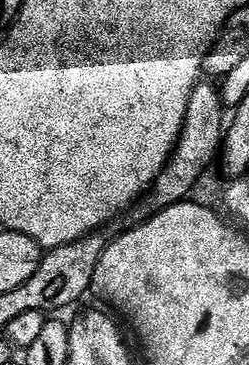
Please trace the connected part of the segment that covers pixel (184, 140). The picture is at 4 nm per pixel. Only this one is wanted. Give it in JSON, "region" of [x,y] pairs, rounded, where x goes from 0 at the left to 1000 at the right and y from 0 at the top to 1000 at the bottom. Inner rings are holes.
{"region":[[[803,222],[771,244],[771,266],[755,277],[755,310],[739,321],[739,342],[715,378],[715,397],[699,408],[699,422],[683,427],[683,438],[667,444],[667,458],[627,485],[618,510],[598,526],[594,548],[602,545],[606,570],[647,573],[655,567],[687,567],[711,556],[751,553],[775,537],[763,532],[775,529],[779,510],[823,485],[827,466],[855,452],[859,436],[867,447],[867,438],[880,433],[892,411],[892,384],[916,345],[916,296],[892,277],[880,241],[871,225]]]}

